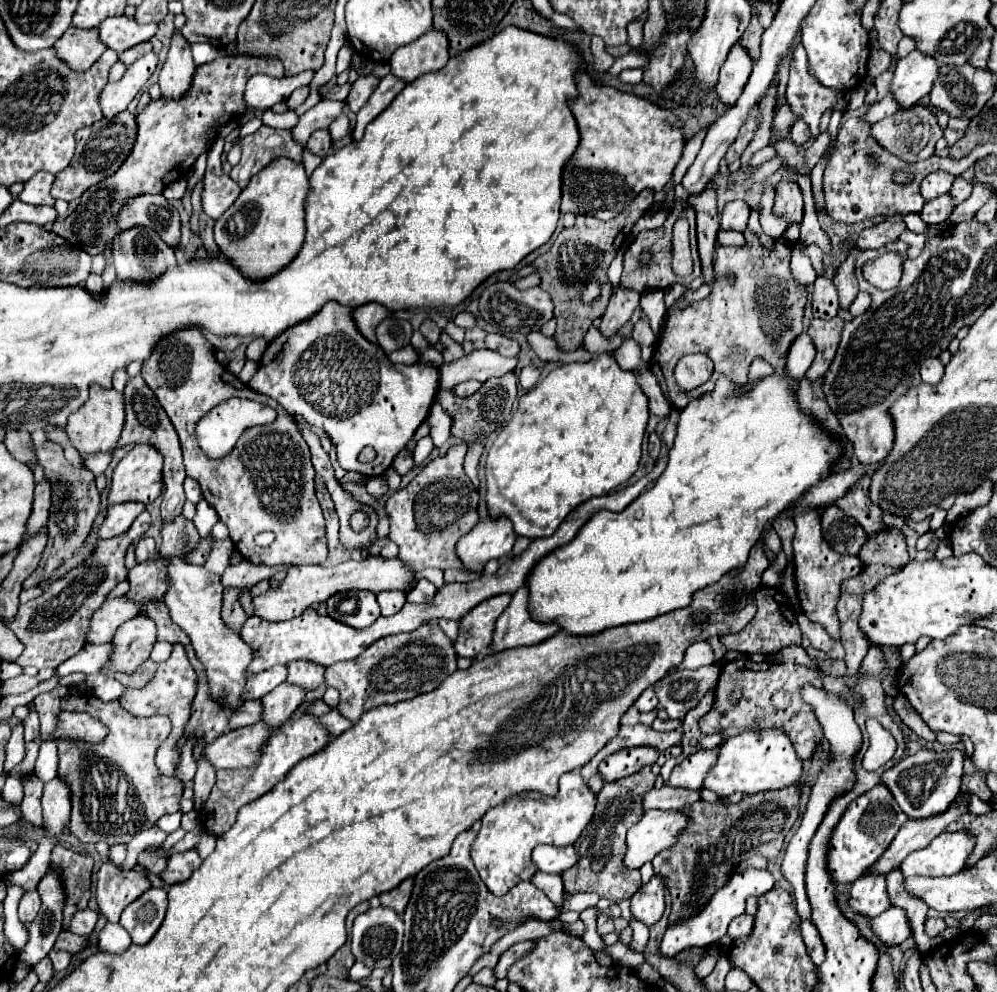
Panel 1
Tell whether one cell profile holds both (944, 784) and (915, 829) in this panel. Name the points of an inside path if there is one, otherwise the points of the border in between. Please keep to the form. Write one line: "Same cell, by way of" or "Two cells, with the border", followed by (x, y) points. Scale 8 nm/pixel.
Two cells, with the border (908, 819), (929, 819), (931, 816), (938, 816), (943, 814), (943, 812), (948, 811), (949, 806), (951, 806), (951, 804), (960, 796), (961, 792)

